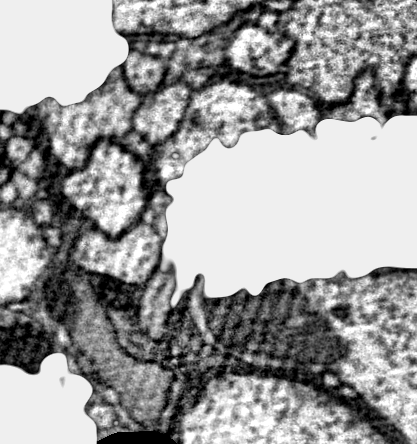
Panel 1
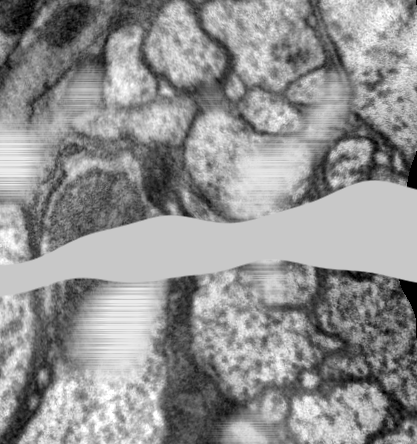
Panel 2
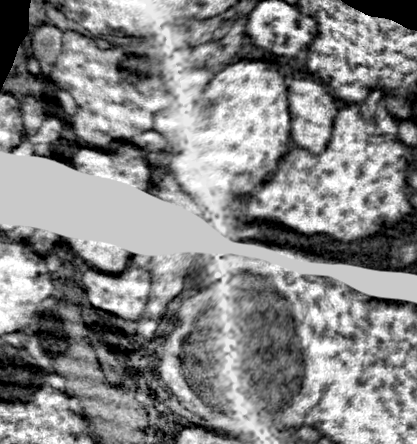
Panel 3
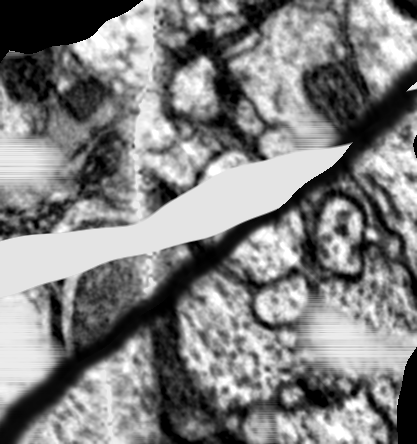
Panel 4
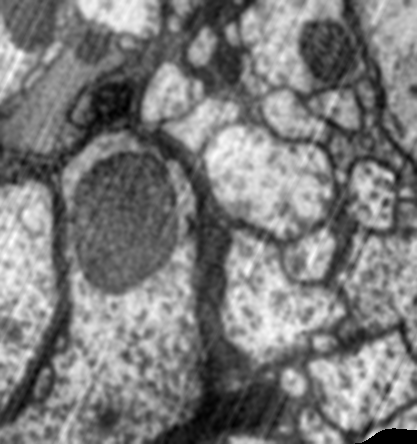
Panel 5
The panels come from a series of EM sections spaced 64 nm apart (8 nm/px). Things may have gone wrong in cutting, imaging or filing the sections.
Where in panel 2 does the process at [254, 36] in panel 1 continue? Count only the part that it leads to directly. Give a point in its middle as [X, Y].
[349, 157]

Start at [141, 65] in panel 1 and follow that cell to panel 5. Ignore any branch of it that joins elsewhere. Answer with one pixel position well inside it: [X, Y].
[339, 105]

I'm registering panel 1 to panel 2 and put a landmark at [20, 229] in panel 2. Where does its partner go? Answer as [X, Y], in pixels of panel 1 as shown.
[228, 381]

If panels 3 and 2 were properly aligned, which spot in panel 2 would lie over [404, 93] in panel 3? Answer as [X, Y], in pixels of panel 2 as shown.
[340, 367]

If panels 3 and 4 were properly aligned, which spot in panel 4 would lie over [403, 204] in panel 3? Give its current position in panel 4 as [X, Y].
[227, 406]

